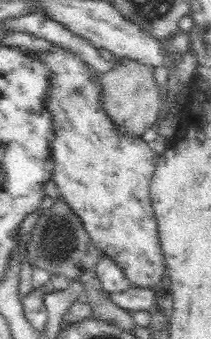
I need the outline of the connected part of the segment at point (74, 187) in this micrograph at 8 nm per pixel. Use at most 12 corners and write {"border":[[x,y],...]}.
{"border":[[70,47],[47,71],[52,179],[133,286],[164,283],[158,153]]}

